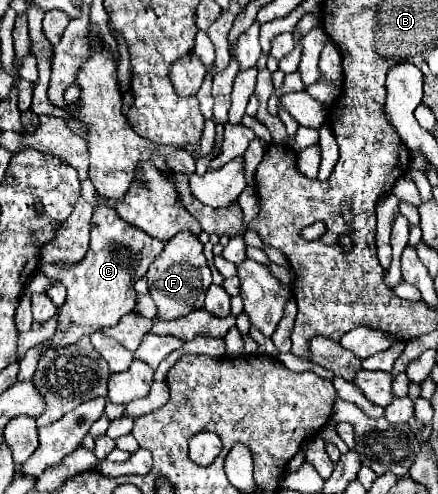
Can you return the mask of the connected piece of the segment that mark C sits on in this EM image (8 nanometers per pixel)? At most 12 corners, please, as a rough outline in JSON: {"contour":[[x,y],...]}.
{"contour":[[99,205],[86,257],[40,263],[66,287],[60,345],[116,325],[136,305],[164,241]]}

